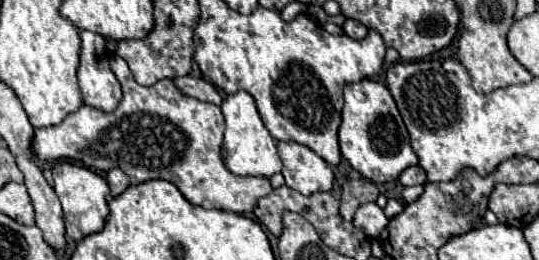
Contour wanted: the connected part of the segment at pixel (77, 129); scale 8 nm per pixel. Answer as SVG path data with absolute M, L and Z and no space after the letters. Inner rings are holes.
M118 55L110 57L110 67L114 75L118 77L122 85L122 101L118 107L110 113L98 111L96 107L82 105L78 111L70 113L60 125L54 127L42 127L36 129L32 151L38 159L44 161L56 161L56 159L74 159L82 165L98 171L110 171L114 167L122 169L132 185L150 181L150 179L166 179L174 183L180 193L192 203L206 209L224 209L234 213L250 213L256 205L256 201L272 191L270 179L258 177L258 175L234 175L232 171L226 171L226 165L222 163L222 111L218 105L202 103L192 97L184 97L170 79L162 79L152 87L142 87L134 81L132 71L128 69L126 61Z

